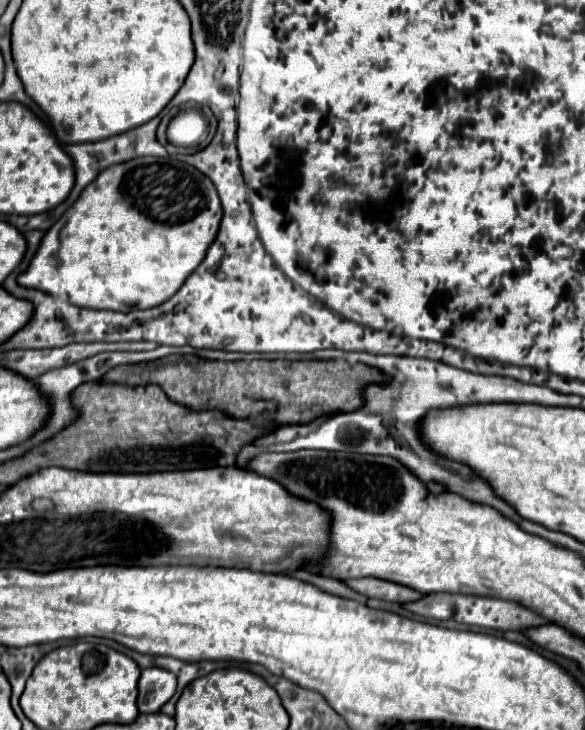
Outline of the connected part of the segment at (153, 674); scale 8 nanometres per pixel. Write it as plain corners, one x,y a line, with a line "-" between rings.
147,667
139,677
137,707
141,713
157,713
173,697
177,679
171,671
161,667

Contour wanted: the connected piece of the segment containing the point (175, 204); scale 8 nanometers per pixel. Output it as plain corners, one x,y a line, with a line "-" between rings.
137,157
131,159
127,163
119,163
115,167
109,167
107,171
101,171
97,175
97,179
85,187
83,195
75,201
75,205
45,233
41,247
37,251
37,255
31,261
31,267
17,277
17,281
23,287
33,287
33,289
41,289
45,293
51,293
55,297
65,297
71,303
75,303
77,307
87,307
87,309
111,309
111,311
135,311
135,309
151,309
155,305
161,305
163,301
167,301
169,297
173,297
179,287
185,283
185,279
201,265
201,261
207,255
209,245
215,241
217,231
219,231
219,223
223,217
223,209
221,209
221,201
219,195
215,191
215,185
211,183
211,179
207,175
203,175
199,169
175,159
163,159
163,157

